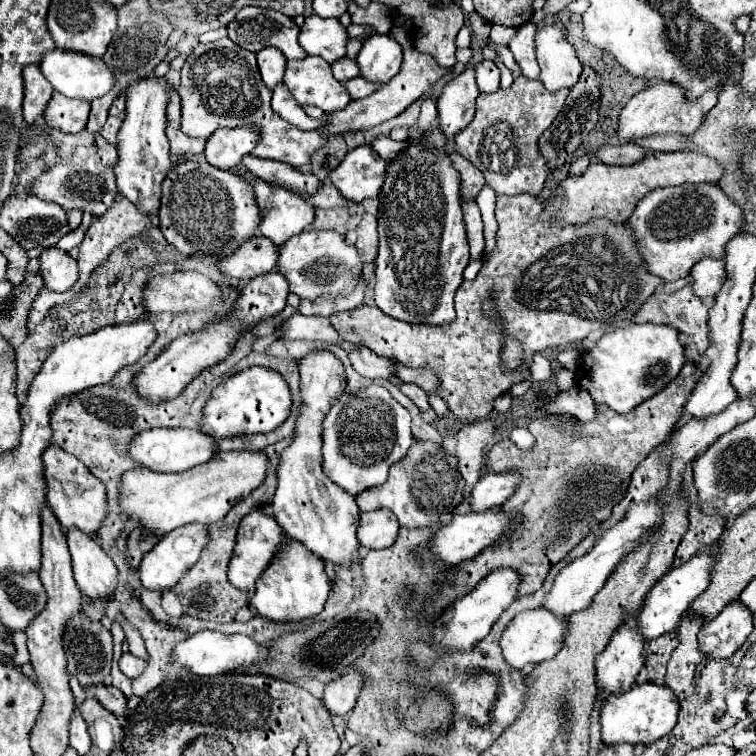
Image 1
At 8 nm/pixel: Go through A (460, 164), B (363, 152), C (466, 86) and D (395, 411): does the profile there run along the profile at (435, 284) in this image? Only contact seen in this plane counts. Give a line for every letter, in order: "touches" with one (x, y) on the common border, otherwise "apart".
A: touches (457, 174)
B: touches (384, 180)
C: touches (443, 134)
D: apart

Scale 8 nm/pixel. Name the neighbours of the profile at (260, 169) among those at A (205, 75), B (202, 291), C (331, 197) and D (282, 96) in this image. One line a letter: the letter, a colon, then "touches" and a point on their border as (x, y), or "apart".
A: touches (274, 159)
B: apart
C: touches (314, 192)
D: apart

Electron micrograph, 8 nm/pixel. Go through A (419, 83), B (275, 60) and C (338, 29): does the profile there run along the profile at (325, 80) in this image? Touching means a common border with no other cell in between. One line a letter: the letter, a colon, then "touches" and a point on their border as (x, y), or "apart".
A: touches (339, 109)
B: touches (284, 70)
C: touches (320, 57)

